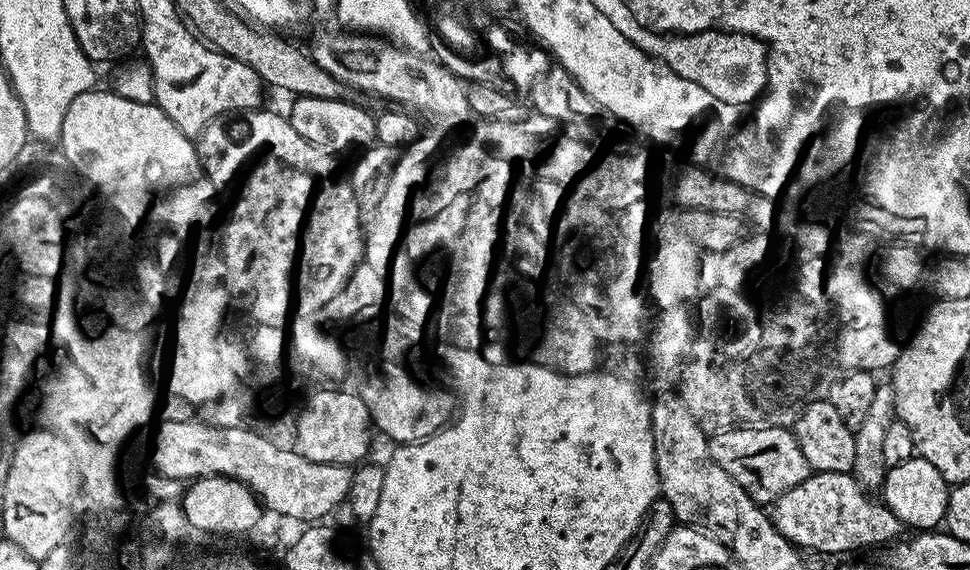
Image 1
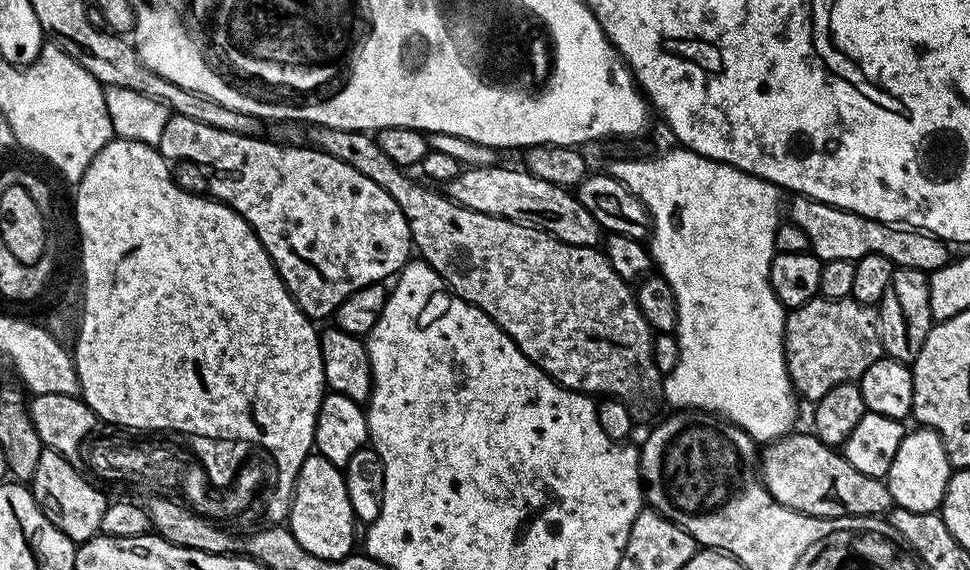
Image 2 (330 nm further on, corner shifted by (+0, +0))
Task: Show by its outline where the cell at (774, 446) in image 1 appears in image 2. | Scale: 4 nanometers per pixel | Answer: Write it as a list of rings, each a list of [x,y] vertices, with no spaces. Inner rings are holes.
[[[799,430],[771,441],[763,449],[758,460],[758,475],[764,481],[766,490],[782,506],[807,516],[879,516],[893,507],[892,495],[887,483],[879,476],[862,474],[862,470],[854,470],[850,462],[835,447],[823,444],[815,434],[803,436]]]

